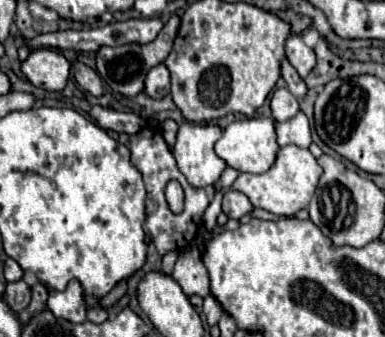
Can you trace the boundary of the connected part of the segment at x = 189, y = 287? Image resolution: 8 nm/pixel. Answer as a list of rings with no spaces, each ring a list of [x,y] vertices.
[[[196,246],[186,248],[184,252],[180,252],[180,258],[174,266],[172,278],[180,284],[180,288],[186,296],[192,296],[192,294],[208,296],[210,294],[208,272],[202,264],[202,254]]]

